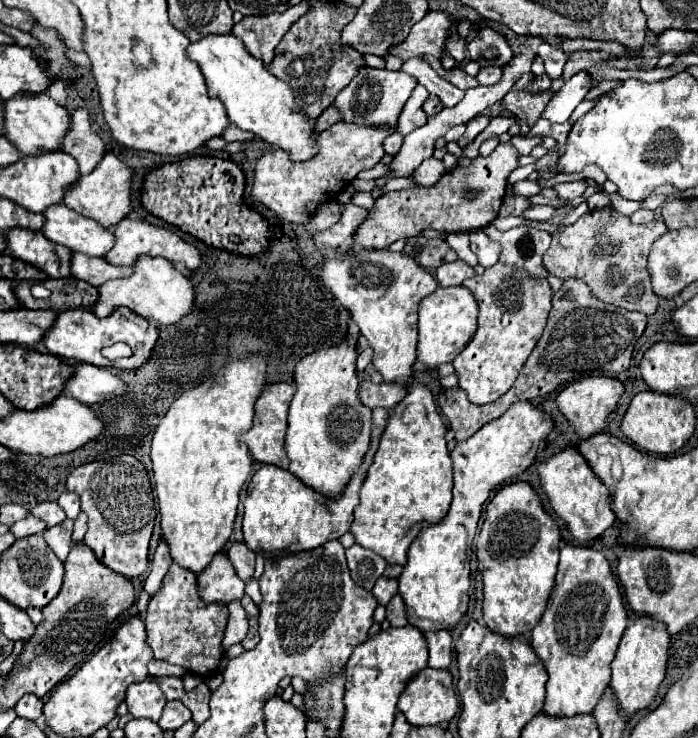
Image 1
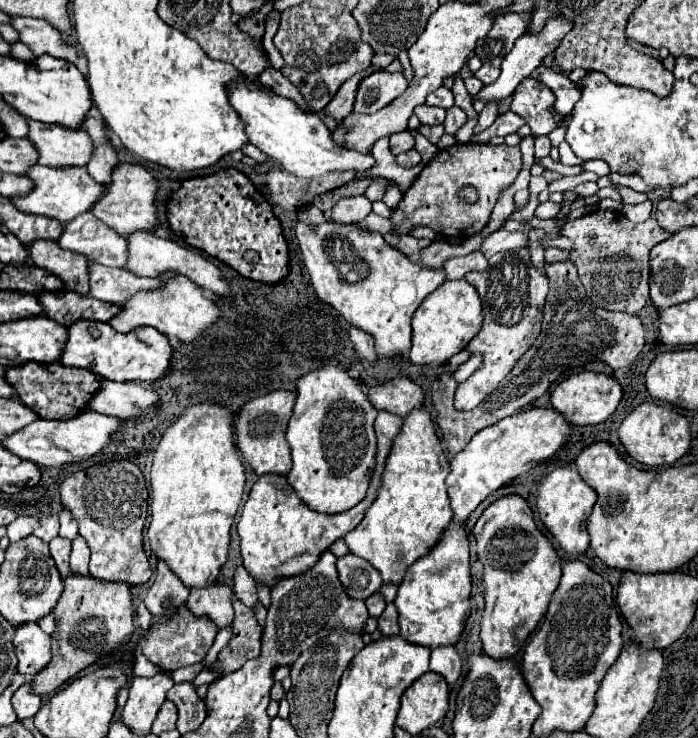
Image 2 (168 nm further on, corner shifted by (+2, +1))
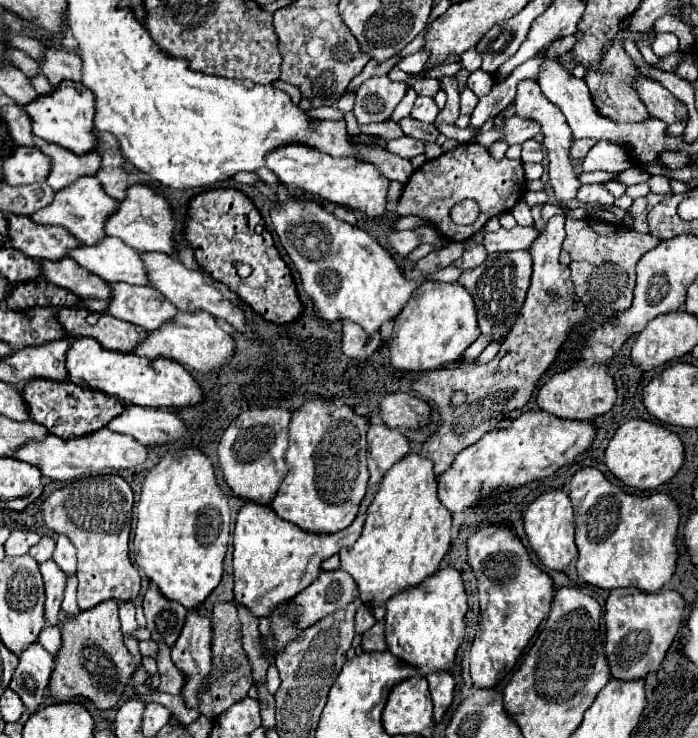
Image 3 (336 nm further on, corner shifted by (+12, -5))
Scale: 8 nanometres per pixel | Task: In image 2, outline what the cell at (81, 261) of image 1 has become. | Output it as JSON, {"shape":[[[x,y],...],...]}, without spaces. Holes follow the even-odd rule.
{"shape":[[[90,264],[90,296],[102,302],[124,304],[140,290],[160,290],[162,280],[142,278],[128,270]]]}

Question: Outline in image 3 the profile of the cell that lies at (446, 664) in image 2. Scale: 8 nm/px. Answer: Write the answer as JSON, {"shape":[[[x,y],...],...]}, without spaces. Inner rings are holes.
{"shape":[[[438,670],[438,672],[426,674],[426,680],[430,684],[430,694],[432,694],[432,700],[434,700],[434,722],[440,722],[446,708],[452,702],[454,678],[446,670]]]}

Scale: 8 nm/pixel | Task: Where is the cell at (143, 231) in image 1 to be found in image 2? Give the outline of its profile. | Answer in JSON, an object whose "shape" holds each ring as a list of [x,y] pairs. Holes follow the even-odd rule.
{"shape":[[[140,232],[140,234],[130,234],[128,238],[128,246],[130,246],[130,258],[126,268],[138,276],[150,276],[150,278],[174,278],[178,274],[190,278],[196,286],[202,286],[210,292],[214,292],[216,296],[230,296],[230,286],[228,282],[222,278],[220,270],[206,258],[202,258],[200,254],[196,254],[194,250],[188,250],[176,242],[170,240],[162,240],[158,236],[154,236],[152,232]]]}

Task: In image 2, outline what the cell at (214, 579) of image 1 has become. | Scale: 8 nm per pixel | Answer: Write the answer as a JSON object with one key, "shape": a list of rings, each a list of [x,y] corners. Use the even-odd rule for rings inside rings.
{"shape":[[[210,584],[202,590],[190,590],[188,610],[202,618],[206,616],[216,624],[218,630],[228,628],[232,624],[234,608],[232,608],[232,590],[224,584]]]}

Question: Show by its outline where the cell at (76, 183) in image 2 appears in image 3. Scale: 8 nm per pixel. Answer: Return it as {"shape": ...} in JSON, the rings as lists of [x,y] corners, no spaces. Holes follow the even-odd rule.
{"shape":[[[80,176],[76,184],[70,184],[68,188],[54,194],[52,204],[42,208],[40,212],[34,212],[30,218],[38,224],[50,224],[50,226],[62,226],[66,228],[78,242],[82,244],[96,244],[98,238],[104,236],[104,220],[116,210],[116,200],[106,196],[100,182],[92,176]]]}

